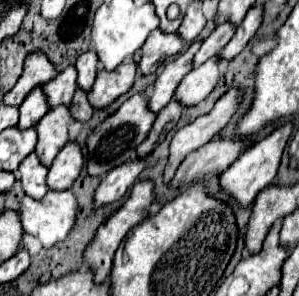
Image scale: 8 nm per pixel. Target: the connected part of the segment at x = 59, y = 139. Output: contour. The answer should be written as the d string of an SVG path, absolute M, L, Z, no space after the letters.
M52 108L36 124L36 134L38 134L36 156L42 160L44 166L50 166L56 154L68 144L70 124L72 124L72 116L68 108Z

